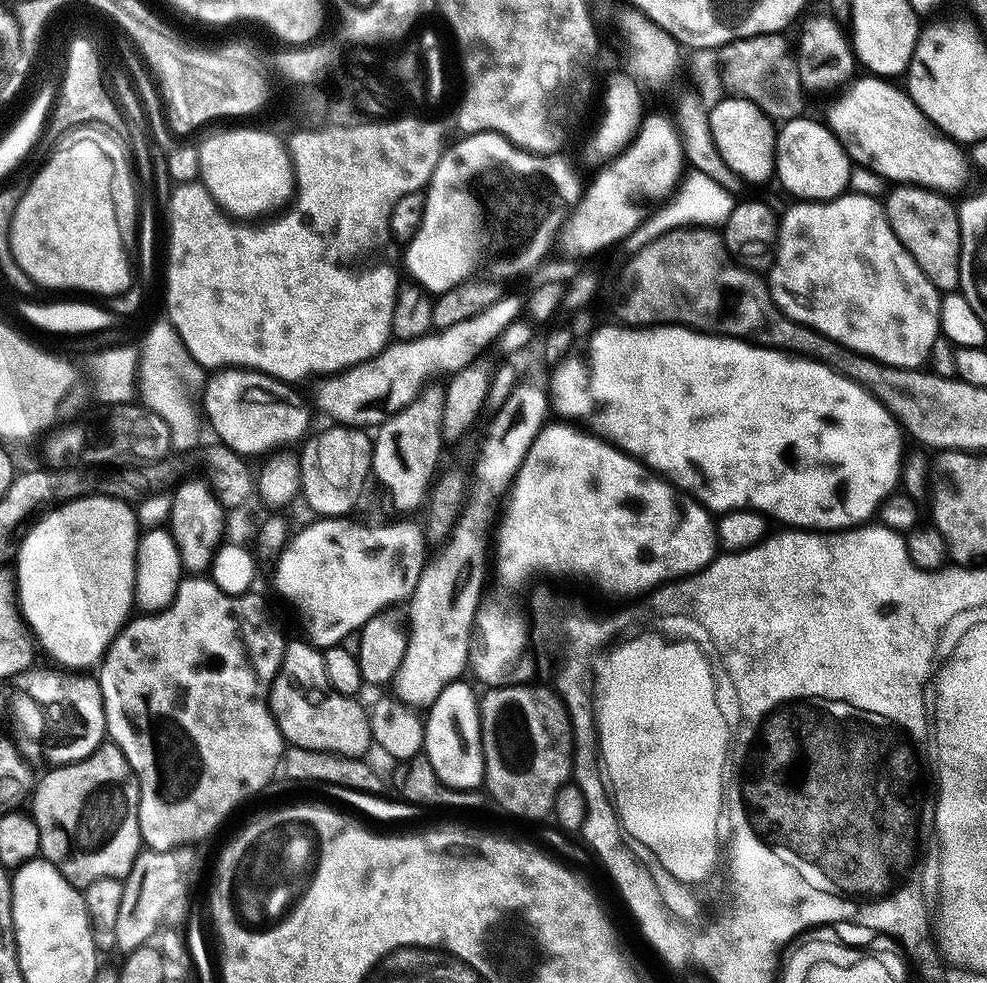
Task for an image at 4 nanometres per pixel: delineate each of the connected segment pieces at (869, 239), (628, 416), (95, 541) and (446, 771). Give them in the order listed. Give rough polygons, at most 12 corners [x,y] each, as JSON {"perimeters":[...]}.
{"perimeters":[[[877,197],[782,212],[785,316],[928,364],[942,294]],[[596,328],[551,411],[709,512],[871,521],[900,423],[830,366]],[[135,507],[45,511],[14,557],[20,614],[61,669],[133,615]],[[454,681],[427,709],[423,755],[446,786],[484,784],[478,692]]]}

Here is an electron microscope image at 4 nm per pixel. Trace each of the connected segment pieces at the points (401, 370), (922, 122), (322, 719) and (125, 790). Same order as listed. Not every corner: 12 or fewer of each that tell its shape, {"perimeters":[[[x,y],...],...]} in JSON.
{"perimeters":[[[522,296],[321,377],[337,425],[375,429],[432,372],[473,365],[521,317]],[[871,74],[829,106],[853,165],[953,194],[965,149]],[[289,639],[268,705],[293,748],[365,755],[369,709]],[[116,744],[30,793],[40,856],[76,888],[142,851],[138,778]]]}

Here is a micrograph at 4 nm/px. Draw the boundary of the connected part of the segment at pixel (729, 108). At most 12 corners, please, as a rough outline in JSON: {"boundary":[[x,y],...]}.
{"boundary":[[752,101],[711,105],[710,134],[745,185],[771,181],[777,125]]}

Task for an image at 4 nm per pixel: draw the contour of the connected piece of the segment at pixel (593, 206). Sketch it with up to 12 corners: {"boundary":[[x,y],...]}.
{"boundary":[[645,115],[558,233],[568,256],[628,235],[685,173],[673,121]]}

